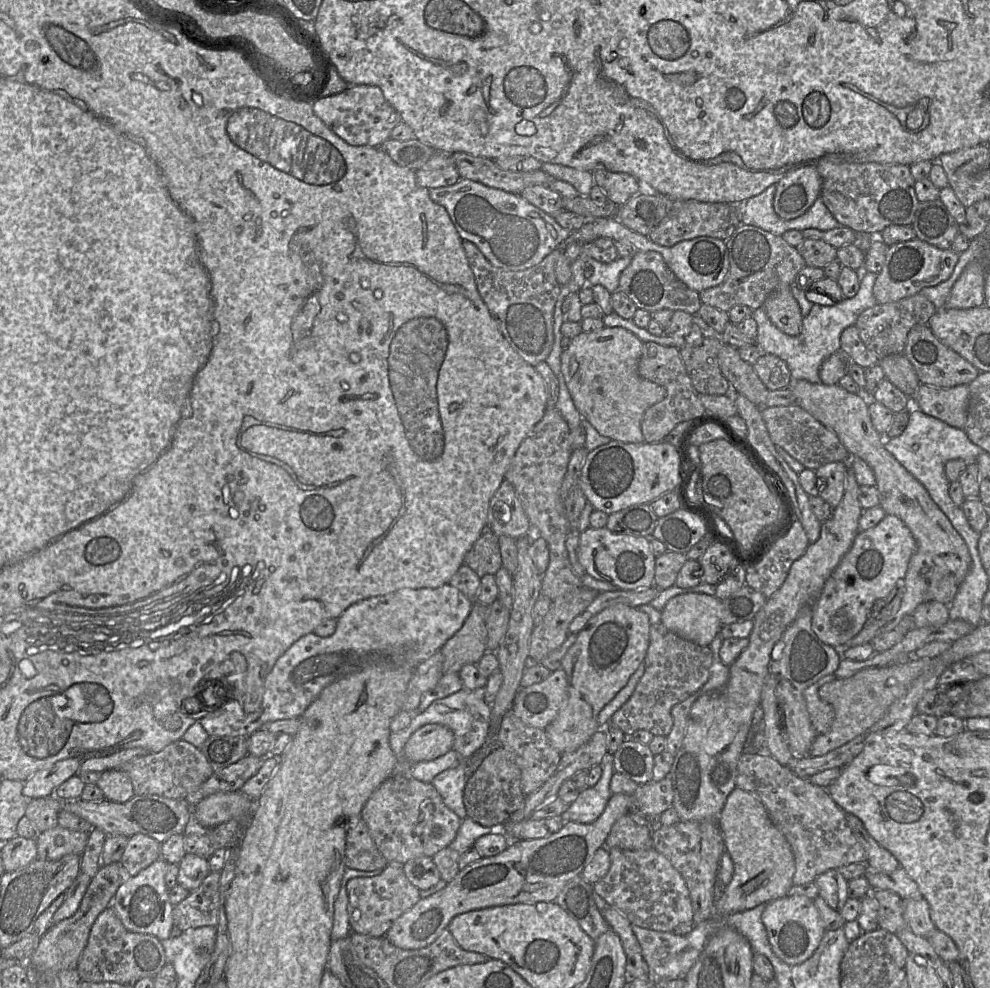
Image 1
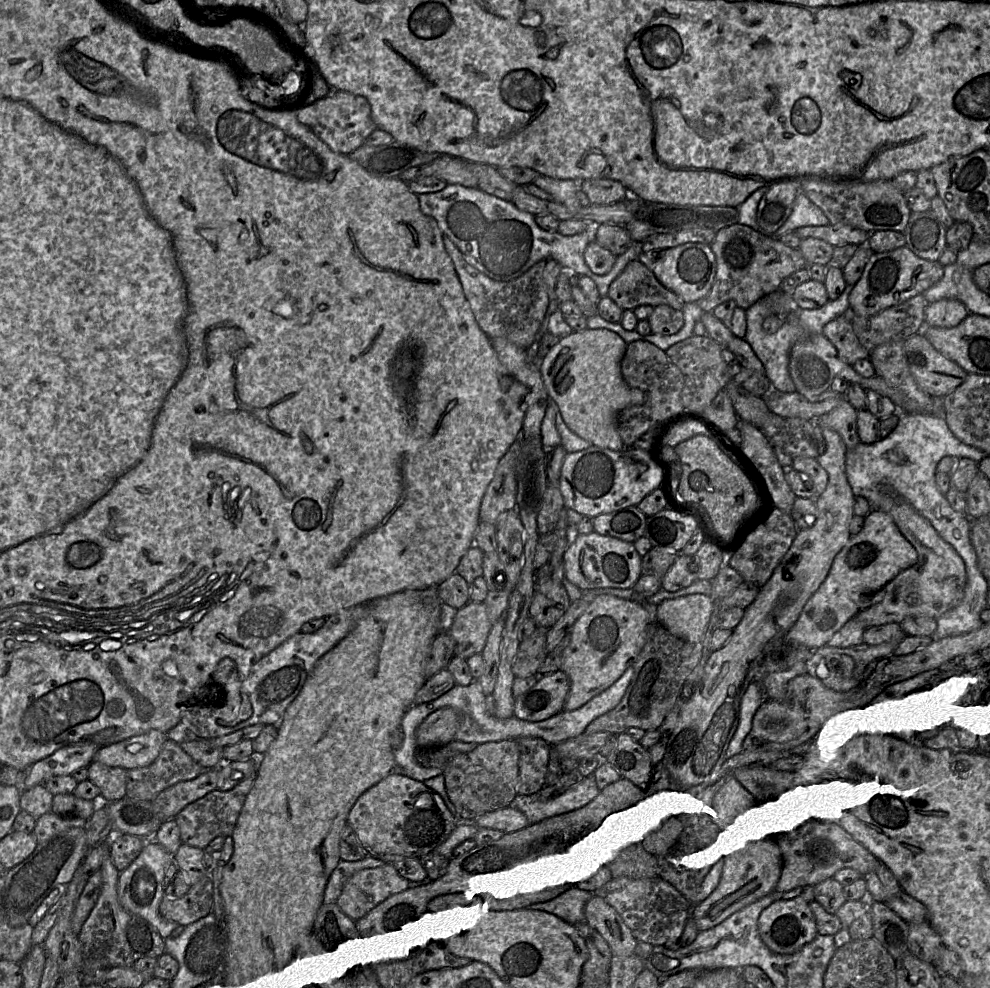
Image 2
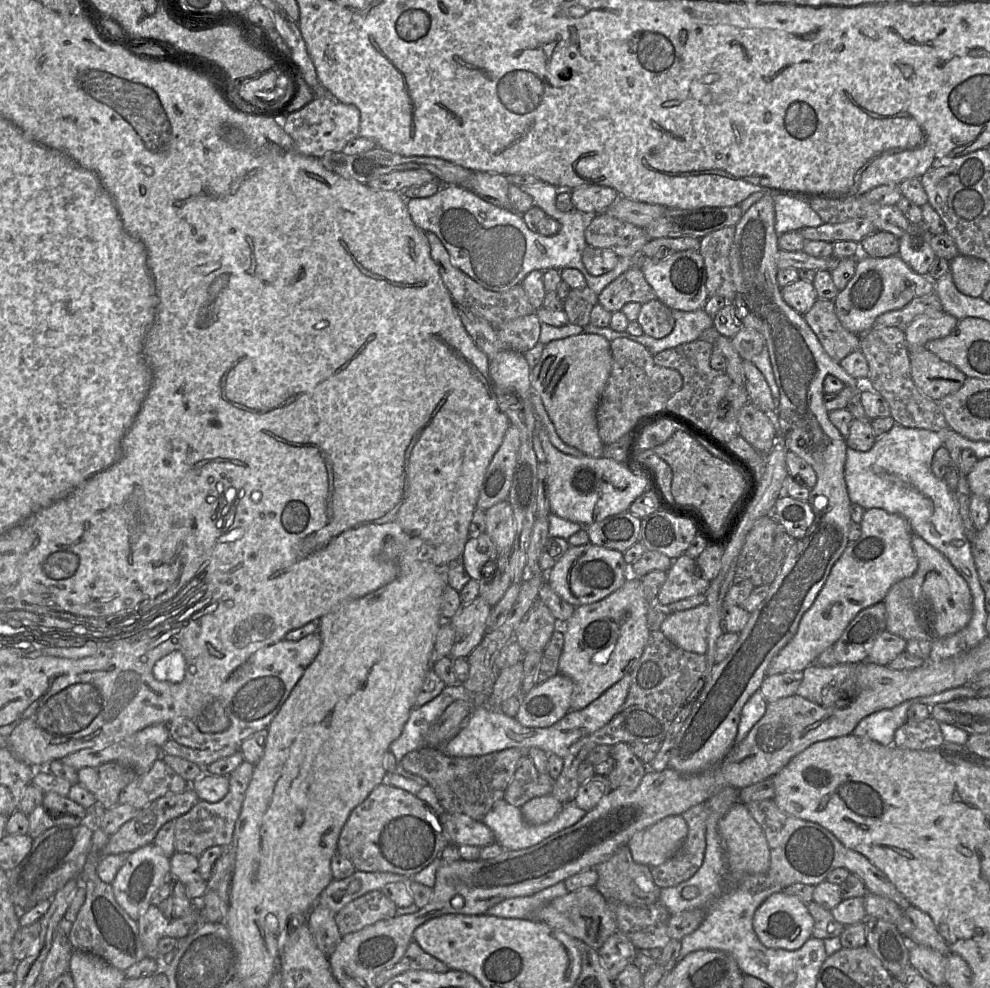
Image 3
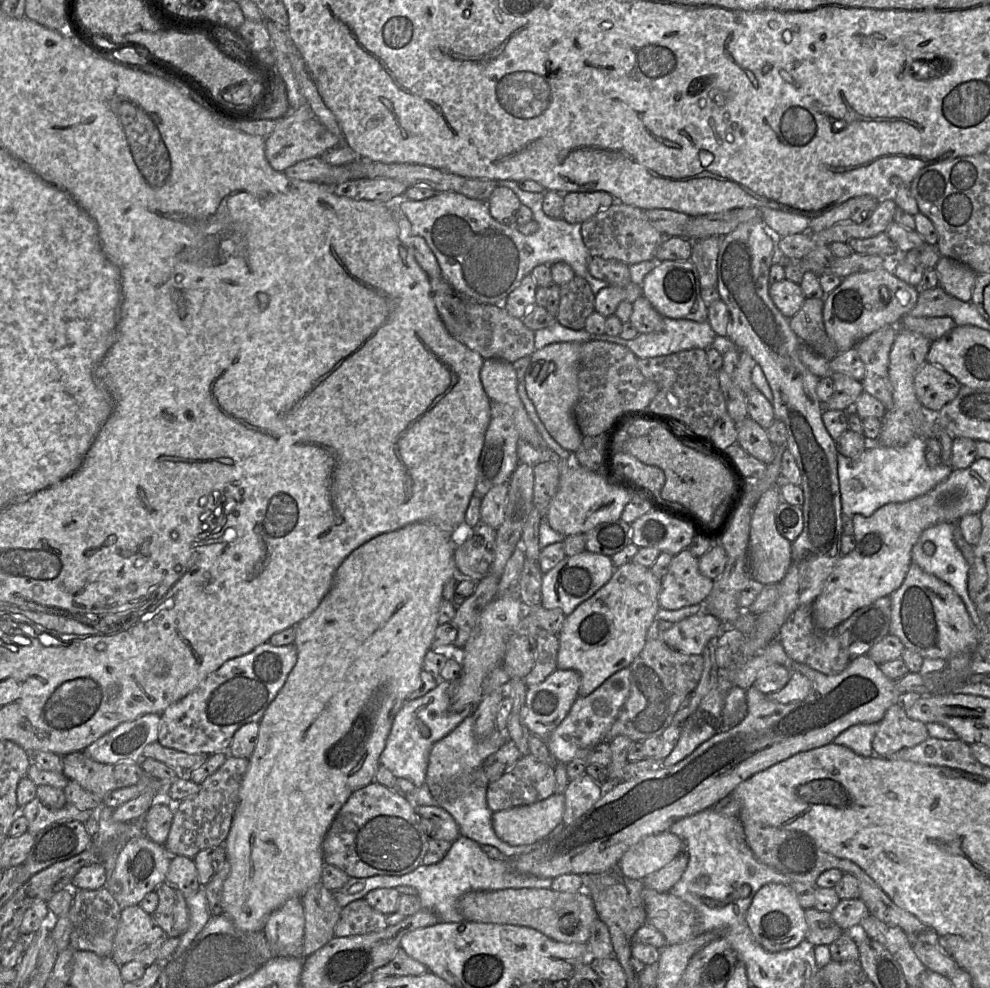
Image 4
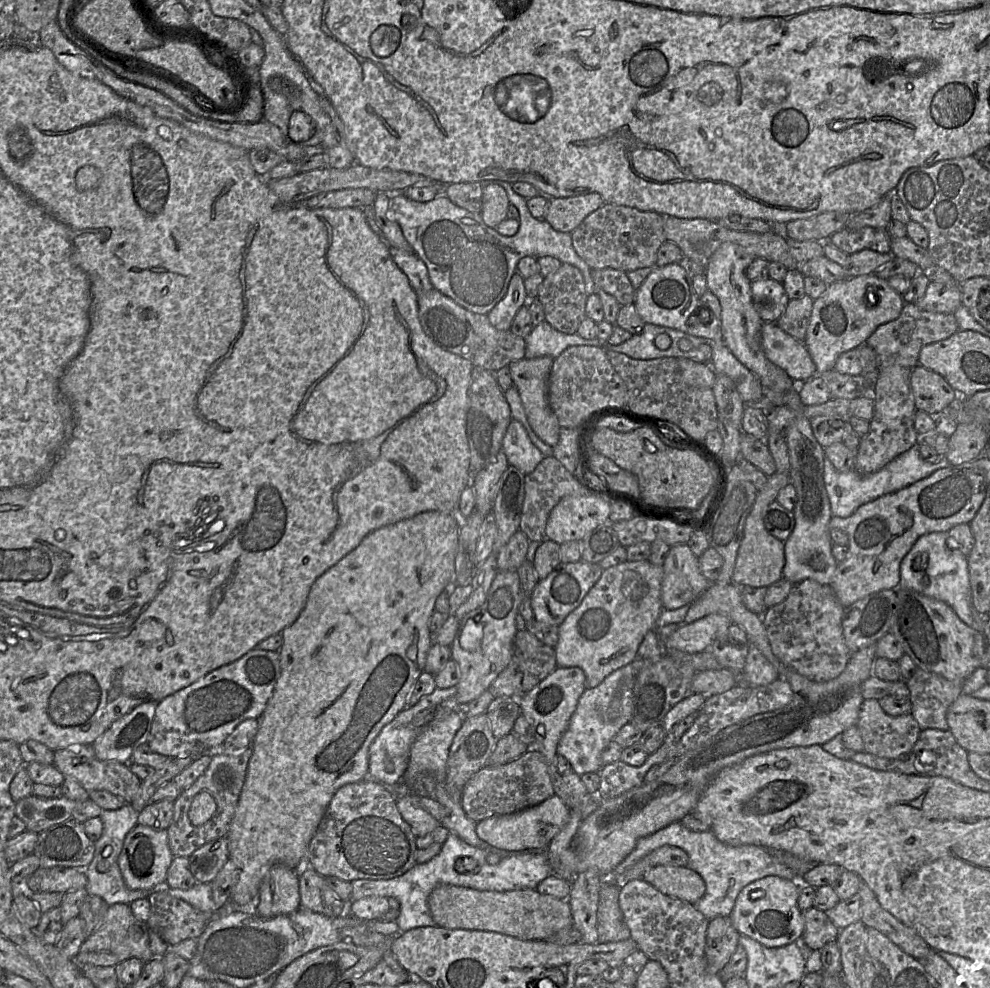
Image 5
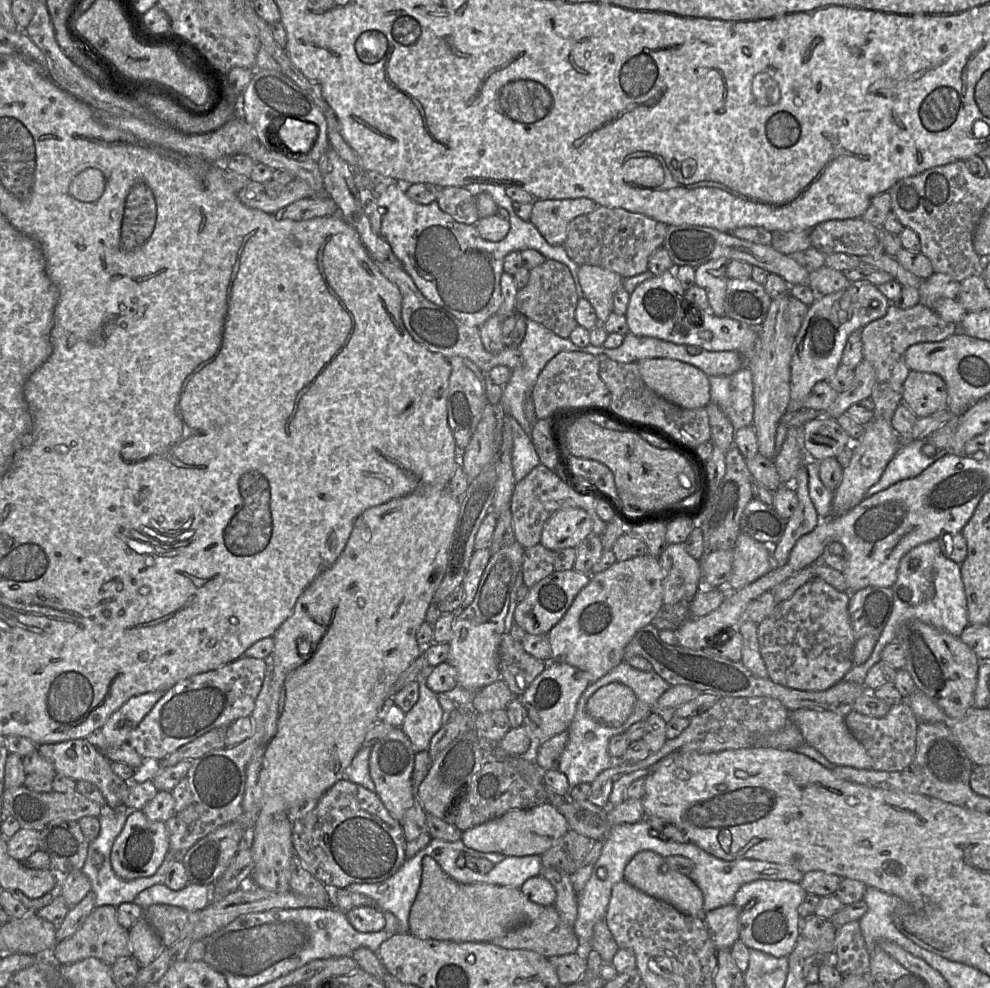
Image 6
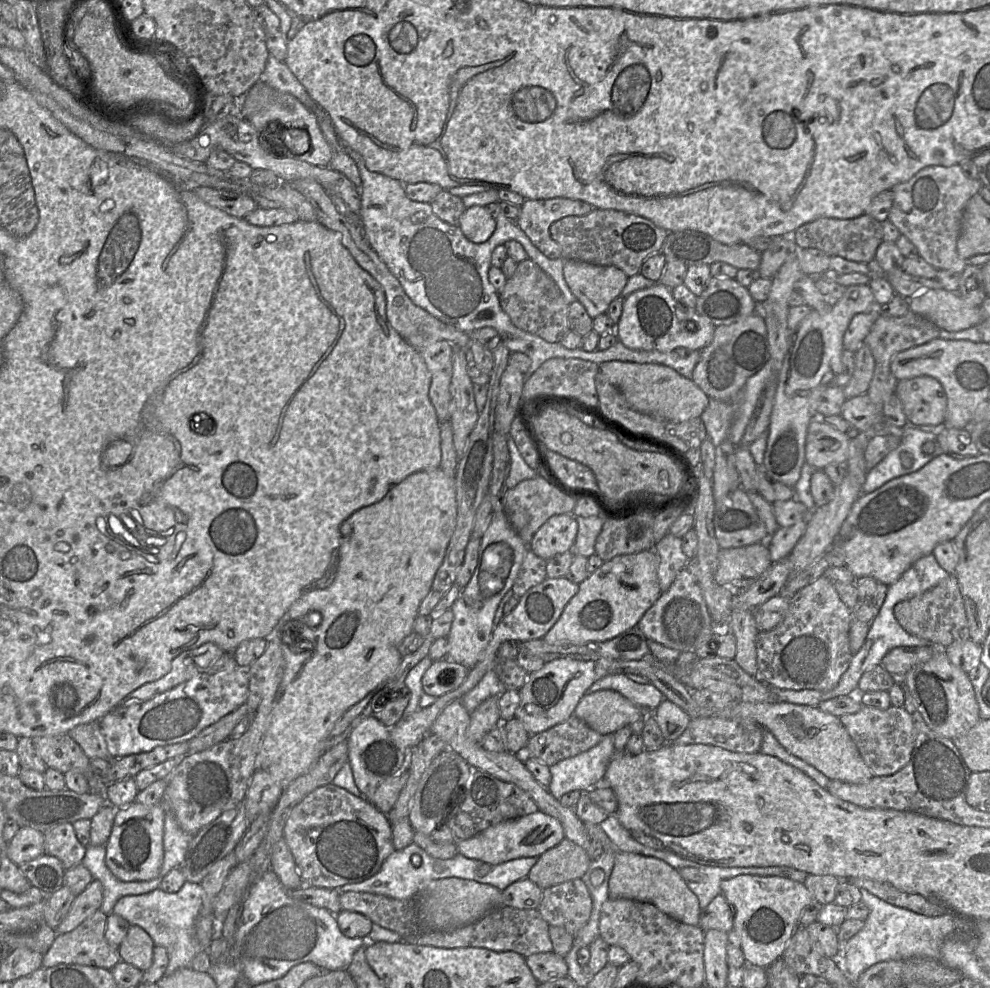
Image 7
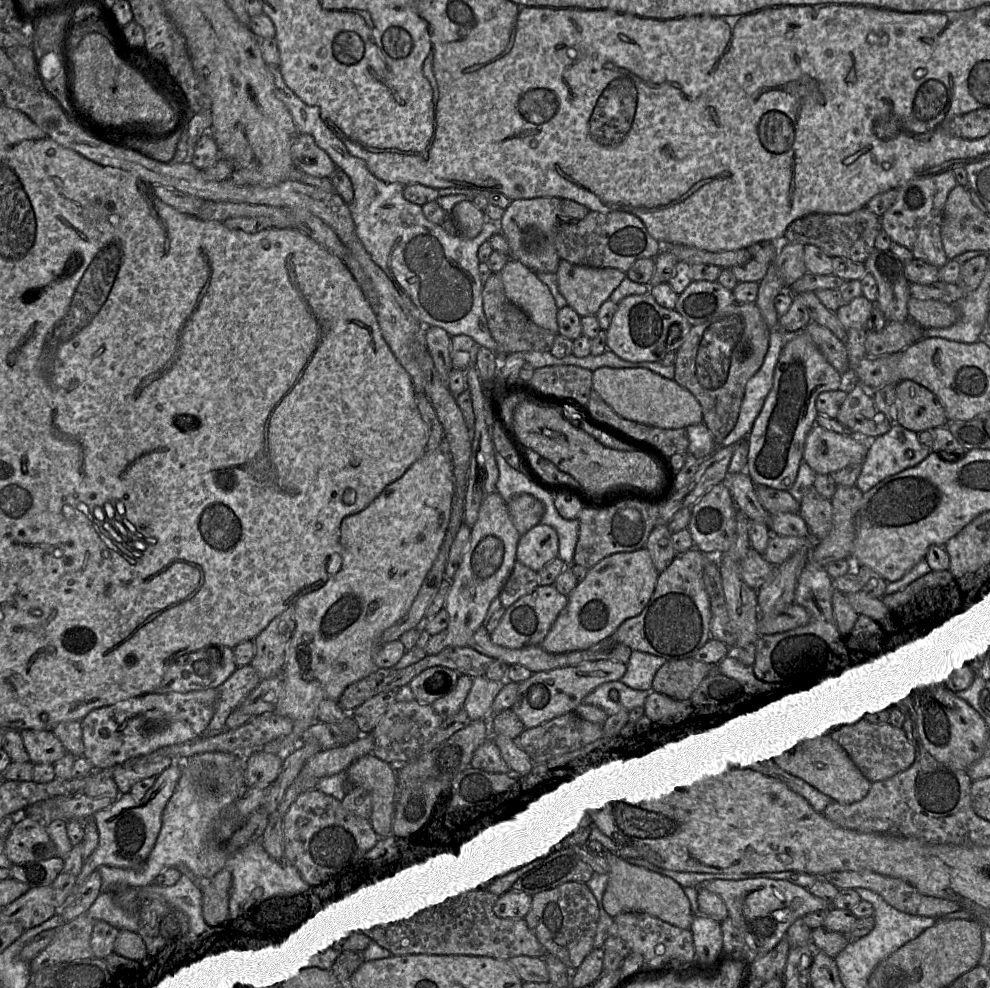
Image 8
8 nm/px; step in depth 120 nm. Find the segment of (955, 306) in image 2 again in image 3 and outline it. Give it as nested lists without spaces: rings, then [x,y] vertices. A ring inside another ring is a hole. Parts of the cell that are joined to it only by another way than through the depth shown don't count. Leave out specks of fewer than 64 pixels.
[[[945,312],[917,317],[904,329],[909,352],[925,347],[929,341],[946,337],[954,330],[958,321]]]

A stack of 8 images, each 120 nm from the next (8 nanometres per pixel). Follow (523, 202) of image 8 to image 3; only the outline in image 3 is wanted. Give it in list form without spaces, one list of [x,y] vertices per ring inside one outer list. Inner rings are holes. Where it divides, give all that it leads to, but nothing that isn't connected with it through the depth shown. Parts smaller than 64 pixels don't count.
[[[583,185],[571,190],[571,201],[574,209],[584,215],[605,212],[618,199],[618,192],[607,186]]]

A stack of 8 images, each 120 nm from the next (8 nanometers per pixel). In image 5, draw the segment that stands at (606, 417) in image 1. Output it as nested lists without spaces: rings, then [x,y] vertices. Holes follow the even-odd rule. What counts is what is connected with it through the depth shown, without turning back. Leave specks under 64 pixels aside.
[[[543,356],[533,359],[523,358],[508,365],[513,385],[518,389],[531,427],[541,440],[552,447],[557,444],[561,429],[558,418],[548,402],[547,386],[553,361],[552,357]]]

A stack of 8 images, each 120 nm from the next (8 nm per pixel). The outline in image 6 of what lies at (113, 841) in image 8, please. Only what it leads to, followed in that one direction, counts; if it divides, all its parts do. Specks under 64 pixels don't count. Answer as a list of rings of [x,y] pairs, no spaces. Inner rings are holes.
[[[131,810],[125,825],[115,839],[110,861],[114,872],[124,880],[153,875],[169,851],[166,823],[149,820],[142,810]]]

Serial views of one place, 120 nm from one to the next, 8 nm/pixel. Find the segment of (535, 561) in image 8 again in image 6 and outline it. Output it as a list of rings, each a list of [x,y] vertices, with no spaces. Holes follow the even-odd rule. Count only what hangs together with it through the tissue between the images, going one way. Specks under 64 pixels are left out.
[[[579,508],[557,510],[545,522],[539,544],[553,552],[576,548],[593,532],[594,516]]]

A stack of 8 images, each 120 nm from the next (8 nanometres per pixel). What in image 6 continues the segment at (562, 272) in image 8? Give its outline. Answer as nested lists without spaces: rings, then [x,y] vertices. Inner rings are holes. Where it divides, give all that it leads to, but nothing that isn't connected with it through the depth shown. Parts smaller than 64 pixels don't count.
[[[581,265],[578,280],[583,292],[595,310],[598,323],[603,323],[613,309],[613,294],[623,285],[623,278],[610,270],[594,265]]]

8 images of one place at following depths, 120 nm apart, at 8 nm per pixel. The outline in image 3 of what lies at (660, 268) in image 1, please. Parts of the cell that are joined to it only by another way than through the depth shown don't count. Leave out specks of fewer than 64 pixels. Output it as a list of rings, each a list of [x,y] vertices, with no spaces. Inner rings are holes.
[[[631,267],[602,290],[597,303],[613,313],[621,311],[627,303],[645,304],[655,299],[657,295],[640,268]]]

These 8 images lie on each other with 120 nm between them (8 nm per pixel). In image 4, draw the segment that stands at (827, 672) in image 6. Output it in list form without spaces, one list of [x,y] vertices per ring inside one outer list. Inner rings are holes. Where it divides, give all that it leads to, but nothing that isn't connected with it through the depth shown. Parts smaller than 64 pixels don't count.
[[[812,604],[802,605],[790,615],[782,625],[778,639],[786,654],[793,661],[807,665],[825,675],[842,672],[853,658],[841,646],[837,629],[824,631],[815,626],[812,617]]]

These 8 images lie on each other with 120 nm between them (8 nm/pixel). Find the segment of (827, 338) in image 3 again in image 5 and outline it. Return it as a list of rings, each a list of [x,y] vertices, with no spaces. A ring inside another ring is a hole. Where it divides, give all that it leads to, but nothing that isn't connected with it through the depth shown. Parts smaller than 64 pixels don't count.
[[[805,295],[790,300],[785,311],[777,320],[776,325],[796,340],[804,341],[814,300]]]

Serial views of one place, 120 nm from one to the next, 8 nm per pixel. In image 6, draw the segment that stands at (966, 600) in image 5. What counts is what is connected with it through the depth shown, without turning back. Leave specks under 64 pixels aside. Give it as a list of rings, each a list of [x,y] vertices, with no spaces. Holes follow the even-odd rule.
[[[940,538],[912,548],[901,559],[897,579],[891,589],[893,591],[892,611],[871,656],[865,663],[853,665],[841,681],[864,684],[869,669],[881,660],[883,649],[887,644],[896,640],[901,626],[909,621],[919,620],[954,636],[959,636],[970,625],[960,564],[946,558],[941,553]]]

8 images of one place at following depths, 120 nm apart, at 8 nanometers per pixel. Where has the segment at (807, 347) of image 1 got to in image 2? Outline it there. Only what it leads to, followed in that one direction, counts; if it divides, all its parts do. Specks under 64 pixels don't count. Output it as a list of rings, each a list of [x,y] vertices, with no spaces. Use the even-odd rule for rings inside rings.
[[[847,285],[844,292],[837,299],[829,300],[826,304],[816,309],[800,308],[791,294],[787,294],[781,289],[761,298],[746,309],[747,330],[743,339],[750,344],[754,353],[762,362],[765,368],[765,375],[777,391],[785,393],[795,391],[795,385],[788,369],[791,348],[798,341],[822,334],[823,327],[831,320],[844,314],[850,314],[848,298],[853,286]],[[771,314],[776,314],[782,318],[784,324],[775,333],[768,334],[763,330],[762,325],[764,320]]]

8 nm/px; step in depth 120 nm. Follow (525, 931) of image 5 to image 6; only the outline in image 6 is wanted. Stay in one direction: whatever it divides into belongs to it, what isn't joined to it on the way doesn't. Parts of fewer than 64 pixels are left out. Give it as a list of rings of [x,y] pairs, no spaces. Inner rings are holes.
[[[432,857],[422,862],[420,888],[409,914],[409,933],[419,939],[435,939],[453,942],[490,942],[504,936],[512,928],[537,919],[545,906],[532,902],[519,888],[474,883],[465,884],[447,875]]]

